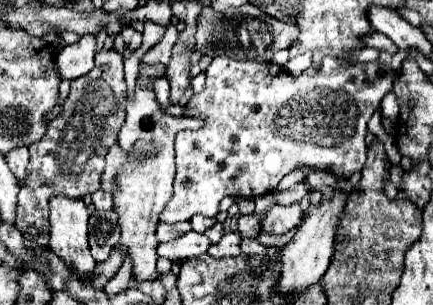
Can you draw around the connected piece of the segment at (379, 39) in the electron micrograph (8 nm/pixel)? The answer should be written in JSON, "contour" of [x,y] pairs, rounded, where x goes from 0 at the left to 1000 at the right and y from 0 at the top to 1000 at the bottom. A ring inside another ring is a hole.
{"contour":[[[864,105],[864,111],[855,111],[841,138],[850,138],[850,151],[855,157],[868,157],[868,164],[891,164],[896,177],[915,177],[919,170],[919,151],[896,125],[896,118],[887,118],[887,111],[878,111],[878,105]]]}

